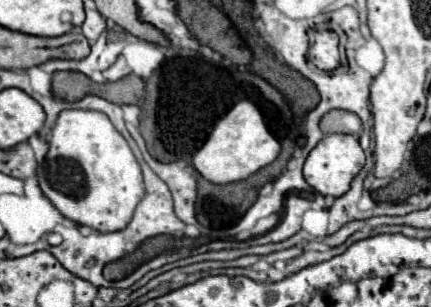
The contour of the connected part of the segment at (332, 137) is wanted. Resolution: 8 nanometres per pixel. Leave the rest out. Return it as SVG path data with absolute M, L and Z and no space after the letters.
M328 134L308 154L308 158L304 162L304 180L314 190L318 190L322 196L338 198L344 192L348 192L352 178L360 172L362 166L364 166L364 152L362 152L356 136L350 136L350 134Z

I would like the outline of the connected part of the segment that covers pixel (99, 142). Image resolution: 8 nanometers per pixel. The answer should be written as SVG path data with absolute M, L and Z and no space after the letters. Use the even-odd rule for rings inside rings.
M64 110L48 142L50 150L46 162L38 172L44 196L64 218L78 226L90 226L98 232L124 230L144 196L144 182L140 164L108 116L92 110ZM74 168L80 168L78 176L74 176Z

